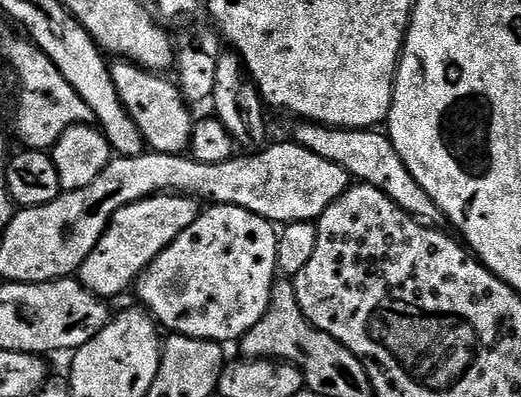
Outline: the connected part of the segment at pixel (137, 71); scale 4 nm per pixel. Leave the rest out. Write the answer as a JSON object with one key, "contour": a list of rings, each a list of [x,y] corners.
{"contour":[[[115,60],[110,63],[110,68],[113,76],[113,88],[117,88],[117,96],[121,96],[121,104],[125,108],[125,112],[129,112],[129,116],[133,116],[133,124],[137,124],[137,128],[141,128],[144,143],[157,154],[183,154],[191,145],[193,117],[191,118],[192,107],[183,97],[179,86],[172,79],[170,82],[162,73],[145,70],[135,62]]]}

